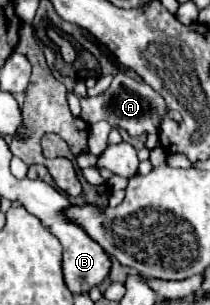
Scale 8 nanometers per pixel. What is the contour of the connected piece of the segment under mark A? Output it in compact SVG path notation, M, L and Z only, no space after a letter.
M117 73L113 77L111 87L103 95L81 99L81 119L87 121L87 125L93 125L97 121L107 121L109 125L113 125L117 129L125 129L131 137L159 133L159 125L163 123L163 119L167 119L167 117L173 119L175 113L177 111L167 109L163 97L159 93L155 93L149 85L127 77L125 73Z

